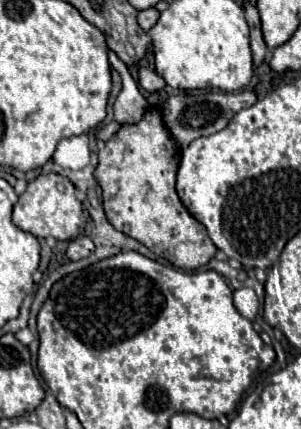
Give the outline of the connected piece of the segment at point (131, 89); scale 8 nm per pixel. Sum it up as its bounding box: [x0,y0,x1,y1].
[108,51,150,123]

